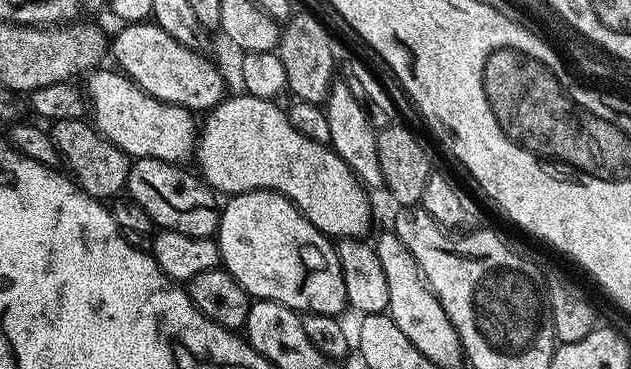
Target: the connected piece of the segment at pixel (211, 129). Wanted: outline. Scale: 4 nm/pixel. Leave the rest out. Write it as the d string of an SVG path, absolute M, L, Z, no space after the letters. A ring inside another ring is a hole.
M240 94L224 99L210 113L207 129L202 129L197 148L197 160L203 167L201 176L212 189L220 193L238 194L252 190L281 192L317 230L332 238L363 238L371 224L371 204L367 201L368 189L364 187L352 168L335 153L335 149L305 138L291 125L286 111L275 105L274 99L262 100L259 96Z

